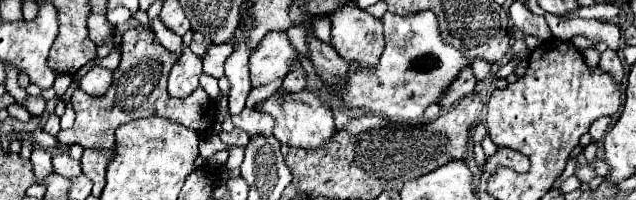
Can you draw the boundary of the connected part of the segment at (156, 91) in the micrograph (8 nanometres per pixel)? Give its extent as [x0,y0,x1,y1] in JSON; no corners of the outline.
[56,26,216,150]

